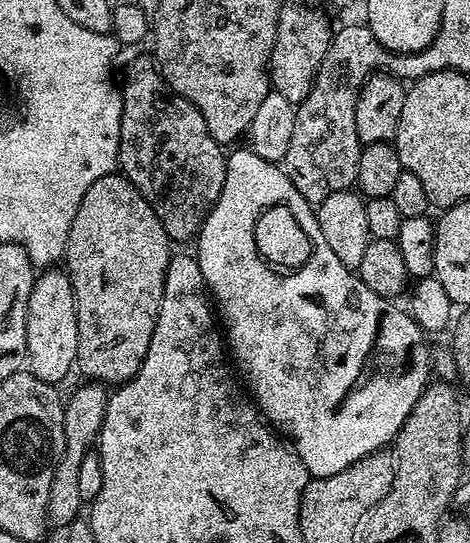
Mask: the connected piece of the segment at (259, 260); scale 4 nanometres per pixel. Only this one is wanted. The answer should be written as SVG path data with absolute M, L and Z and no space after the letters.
M233 148L231 150L233 153L227 154L226 183L222 183L222 195L218 195L195 238L194 256L198 267L202 267L207 292L218 310L231 360L232 357L236 360L235 368L238 373L240 368L239 376L243 384L252 385L250 393L259 412L285 438L292 437L291 448L296 450L296 454L302 459L302 463L308 468L312 477L338 475L338 471L346 471L346 467L358 463L358 459L376 453L379 449L391 446L395 442L410 411L414 411L414 403L418 403L422 391L430 384L430 349L427 344L424 346L426 334L407 308L400 306L399 309L395 300L374 295L374 291L370 291L370 287L366 287L366 283L362 283L362 279L353 270L346 268L338 260L338 255L334 255L334 251L330 251L326 238L322 235L322 227L318 227L315 208L308 204L305 197L298 195L294 183L290 183L283 168L275 161L262 159L252 148L243 148Z

